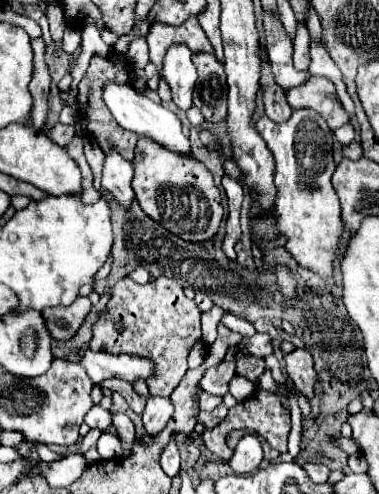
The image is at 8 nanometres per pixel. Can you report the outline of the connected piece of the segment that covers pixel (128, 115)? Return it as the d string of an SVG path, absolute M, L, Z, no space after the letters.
M107 82L107 86L103 86L103 102L109 108L109 112L113 114L113 118L117 120L117 124L125 130L131 130L139 136L147 136L179 154L191 154L189 148L189 138L183 136L181 132L181 122L179 118L163 108L161 104L155 104L153 100L149 100L143 94L137 94L129 84L117 84L117 82Z

